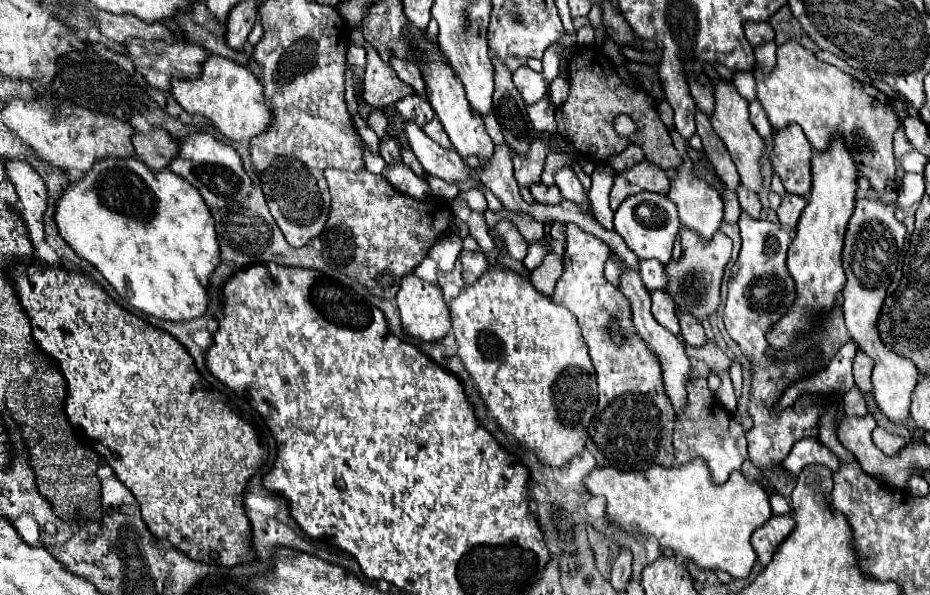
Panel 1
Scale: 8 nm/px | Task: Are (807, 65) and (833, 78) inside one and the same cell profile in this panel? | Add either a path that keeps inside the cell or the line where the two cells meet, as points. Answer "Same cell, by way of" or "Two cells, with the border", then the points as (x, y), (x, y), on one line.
Same cell, by way of (816, 74)

